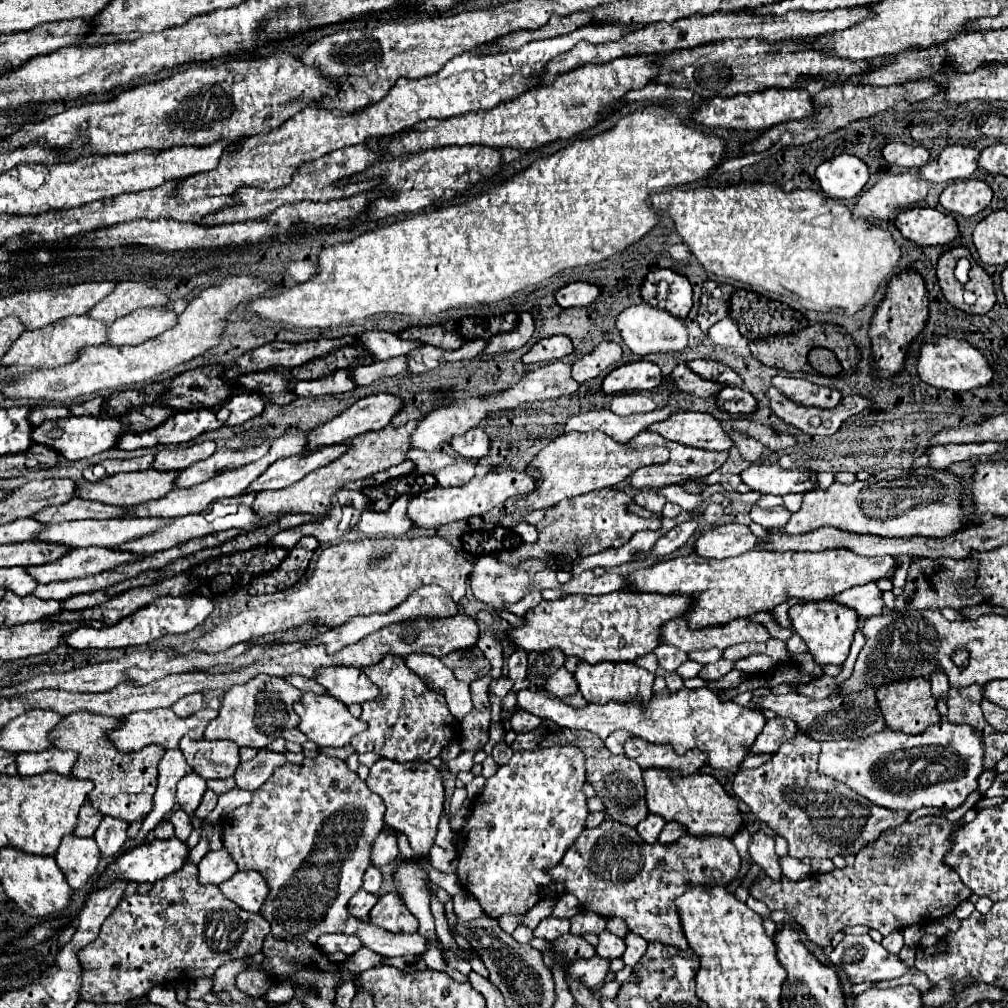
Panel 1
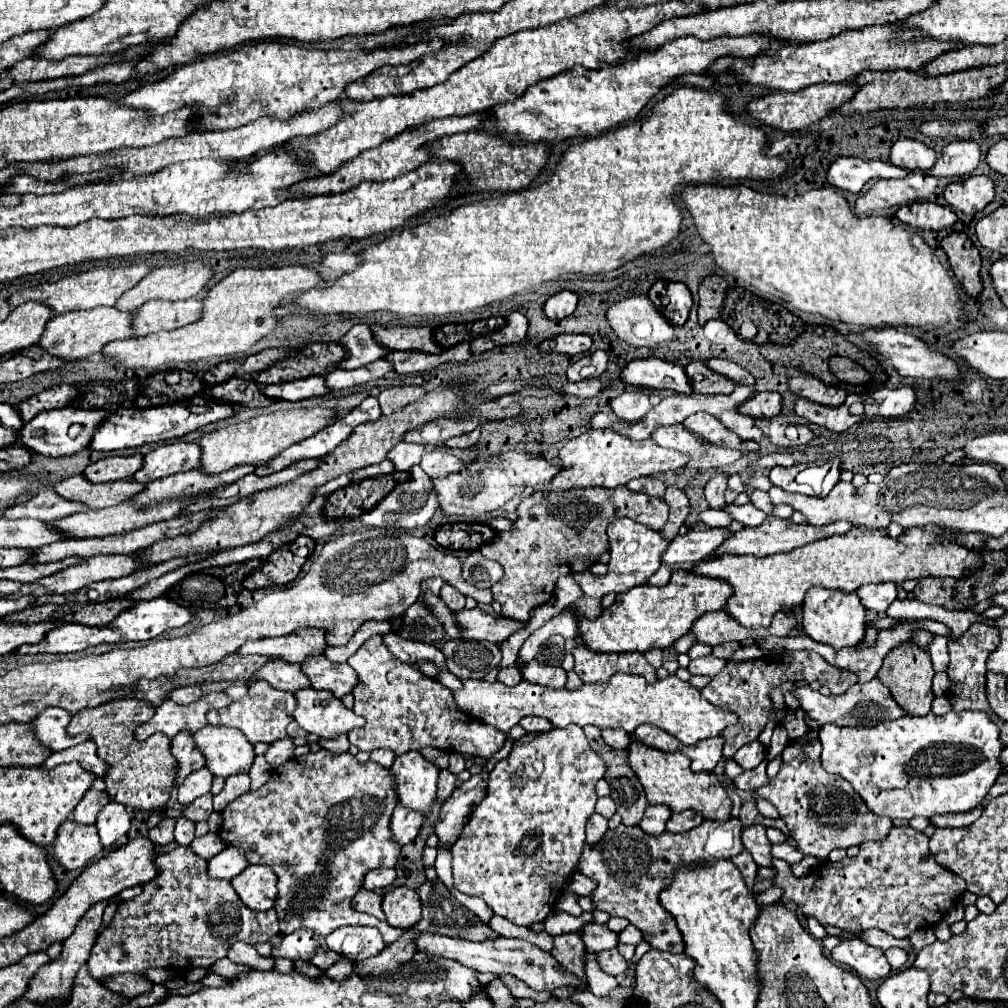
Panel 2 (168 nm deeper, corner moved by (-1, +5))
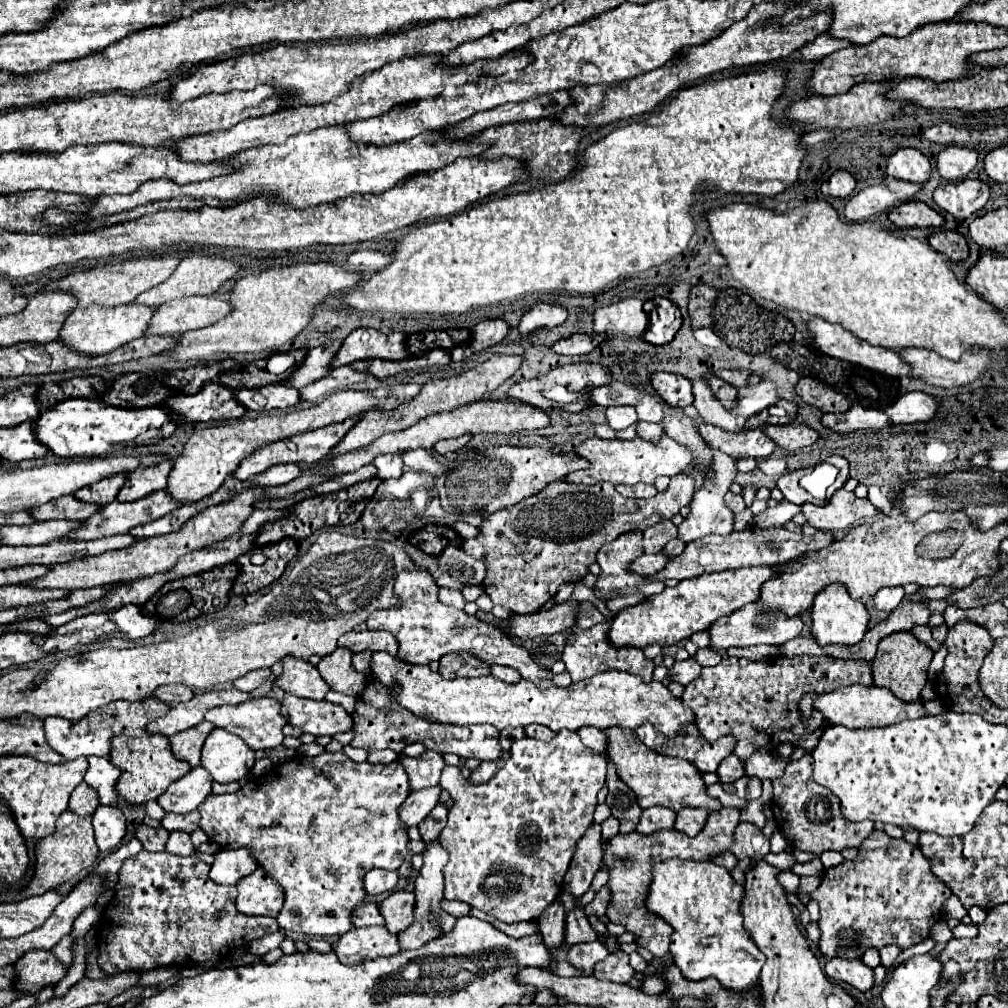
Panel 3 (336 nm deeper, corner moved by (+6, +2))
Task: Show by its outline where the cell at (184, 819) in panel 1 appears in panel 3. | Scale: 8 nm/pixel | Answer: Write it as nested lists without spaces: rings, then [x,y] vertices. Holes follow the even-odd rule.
[[[172,831],[170,833],[170,839],[166,843],[166,851],[172,853],[172,855],[192,855],[194,853],[194,845],[190,841],[190,835],[188,833],[182,833],[182,831]]]

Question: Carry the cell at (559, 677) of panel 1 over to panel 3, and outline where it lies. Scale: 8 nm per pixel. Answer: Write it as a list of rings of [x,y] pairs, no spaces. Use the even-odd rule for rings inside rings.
[[[422,569],[420,571],[402,571],[396,577],[394,591],[400,595],[404,605],[398,609],[374,611],[368,617],[368,629],[390,631],[400,643],[398,659],[416,663],[416,665],[428,665],[430,661],[438,661],[446,653],[468,651],[476,657],[482,657],[482,661],[488,661],[490,665],[498,663],[498,665],[512,667],[522,675],[522,679],[532,681],[532,683],[540,683],[544,679],[554,677],[554,673],[550,669],[536,665],[526,655],[526,649],[520,645],[514,645],[512,639],[494,623],[480,621],[476,615],[466,615],[460,609],[442,605],[438,601],[438,585],[434,583],[434,579],[428,571],[422,571]]]

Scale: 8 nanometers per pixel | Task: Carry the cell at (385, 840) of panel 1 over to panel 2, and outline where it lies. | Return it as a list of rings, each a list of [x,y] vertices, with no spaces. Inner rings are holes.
[[[397,806],[391,818],[391,832],[399,844],[409,844],[419,834],[423,822],[425,814],[415,814],[415,810],[403,810],[403,806]]]

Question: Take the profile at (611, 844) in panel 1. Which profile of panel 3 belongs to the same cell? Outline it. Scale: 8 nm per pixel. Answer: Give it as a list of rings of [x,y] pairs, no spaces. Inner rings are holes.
[[[722,807],[716,813],[708,815],[708,821],[704,825],[704,829],[696,835],[696,837],[688,837],[682,835],[678,831],[656,831],[652,835],[640,835],[640,833],[618,833],[614,837],[610,837],[606,841],[604,847],[604,861],[602,865],[608,869],[608,883],[606,887],[610,889],[610,903],[608,903],[608,911],[606,917],[612,923],[620,923],[626,927],[626,931],[634,933],[636,943],[646,947],[654,957],[666,957],[670,951],[670,935],[672,935],[672,927],[656,917],[654,913],[650,913],[646,909],[646,897],[648,897],[648,889],[650,889],[650,881],[652,881],[652,871],[656,863],[662,863],[666,859],[696,859],[696,861],[708,861],[708,837],[714,837],[722,831],[728,831],[728,849],[734,843],[734,829],[738,825],[738,815],[740,811],[736,807]]]

